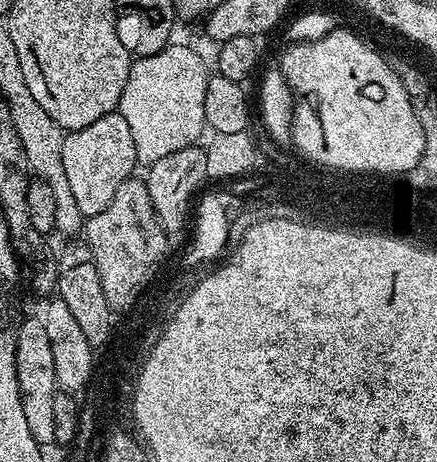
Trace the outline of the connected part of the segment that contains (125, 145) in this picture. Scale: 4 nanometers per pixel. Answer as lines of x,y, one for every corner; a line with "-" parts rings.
117,110
97,122
92,122
91,126
67,133
63,159
72,195
84,218
95,216
104,210
104,207
112,202
116,190
133,175
132,170
138,164
128,122

